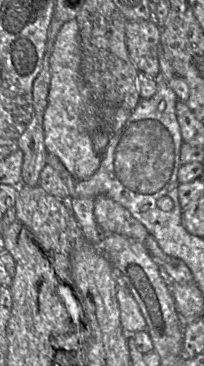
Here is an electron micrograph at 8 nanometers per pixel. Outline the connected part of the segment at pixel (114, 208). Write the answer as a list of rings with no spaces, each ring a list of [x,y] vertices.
[[[105,195],[94,200],[94,217],[104,234],[116,233],[145,244],[146,228],[121,204]]]

